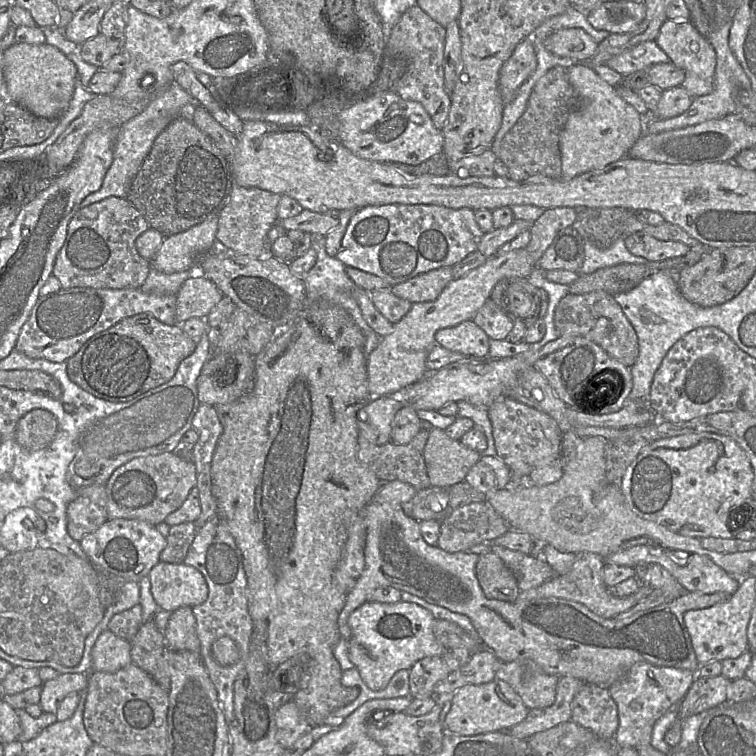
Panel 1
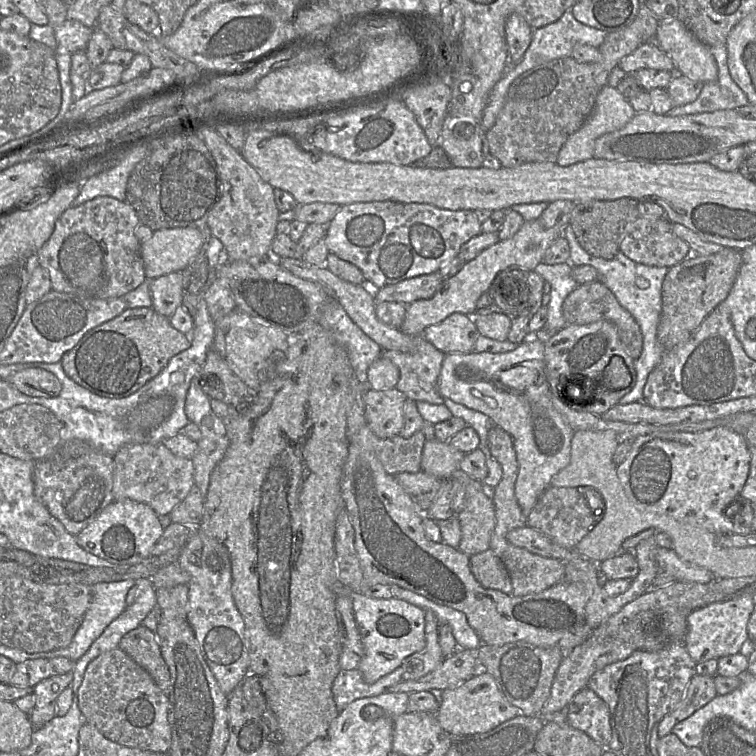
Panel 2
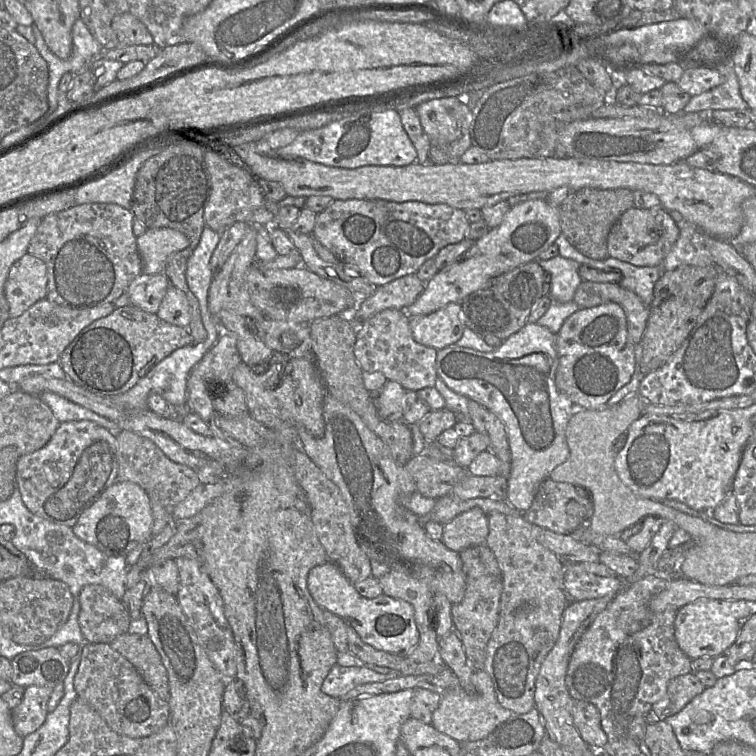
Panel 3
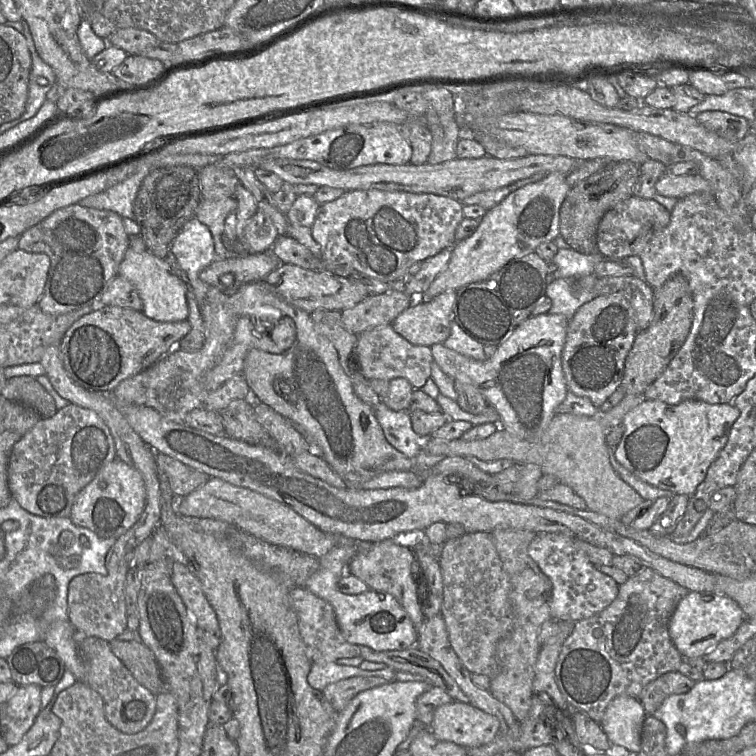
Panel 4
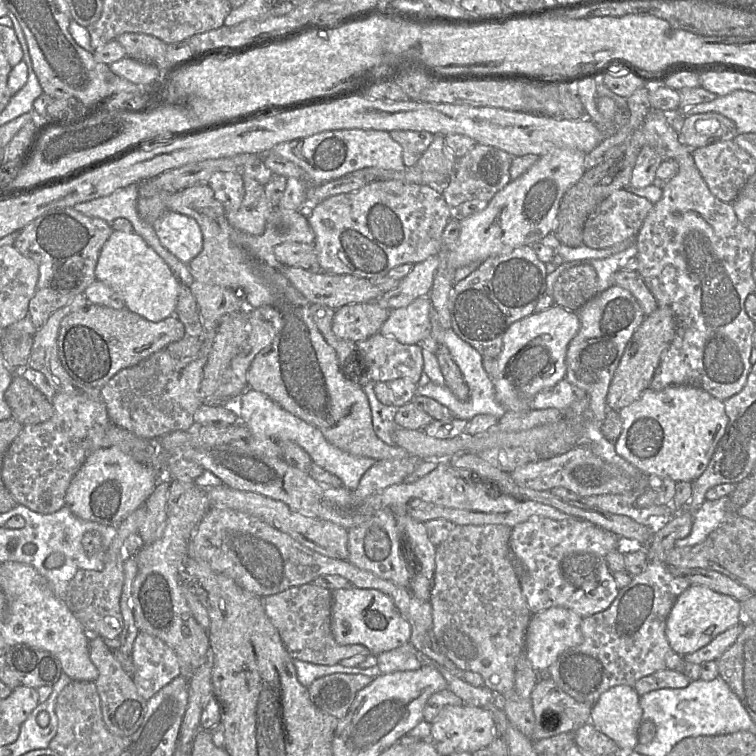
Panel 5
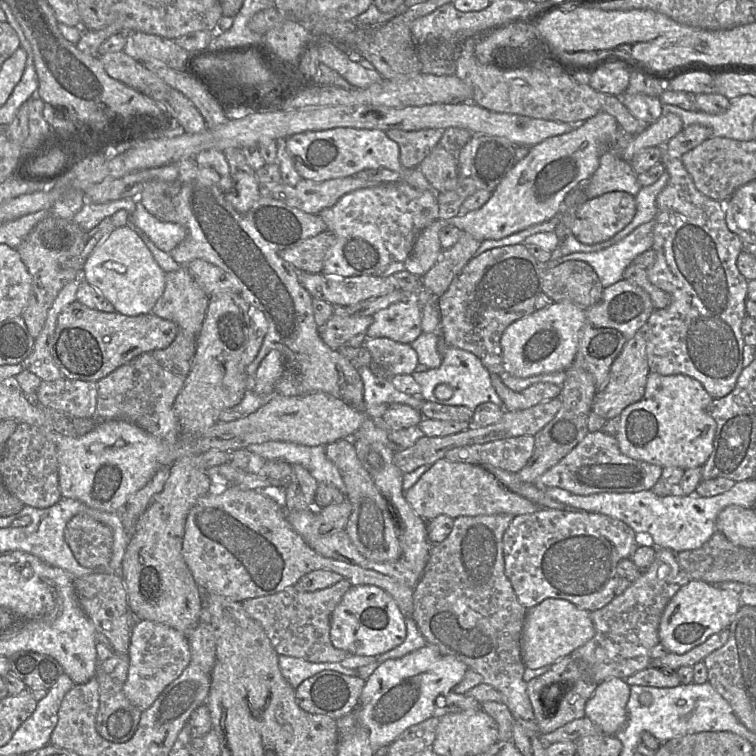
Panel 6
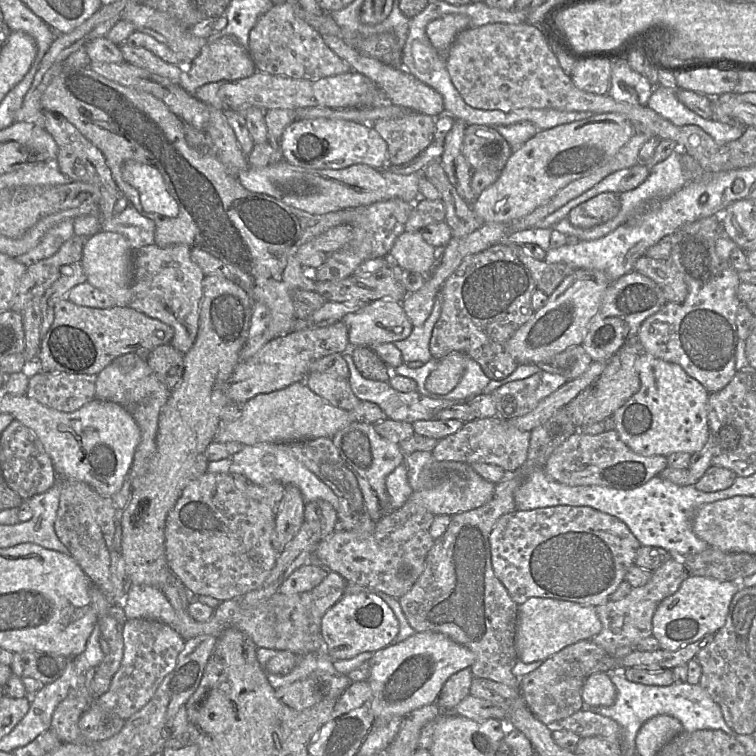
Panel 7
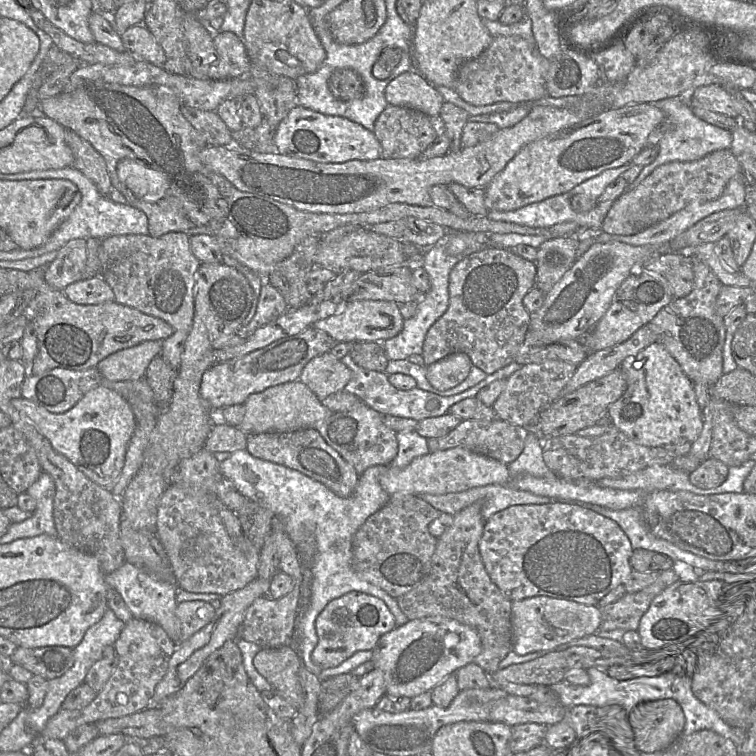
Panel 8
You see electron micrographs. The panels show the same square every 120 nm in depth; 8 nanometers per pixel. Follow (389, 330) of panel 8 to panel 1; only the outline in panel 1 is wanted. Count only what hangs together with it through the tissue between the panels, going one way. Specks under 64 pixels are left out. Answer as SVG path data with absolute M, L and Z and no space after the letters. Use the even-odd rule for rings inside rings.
M471 320L438 330L435 341L441 347L467 358L486 358L489 352L490 338Z

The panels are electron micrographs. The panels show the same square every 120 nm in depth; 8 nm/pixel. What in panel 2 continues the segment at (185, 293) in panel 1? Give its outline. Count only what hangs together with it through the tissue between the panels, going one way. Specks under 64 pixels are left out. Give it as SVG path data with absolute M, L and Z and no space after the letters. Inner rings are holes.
M175 272L149 281L152 296L152 309L170 318L183 304L185 290L184 273Z

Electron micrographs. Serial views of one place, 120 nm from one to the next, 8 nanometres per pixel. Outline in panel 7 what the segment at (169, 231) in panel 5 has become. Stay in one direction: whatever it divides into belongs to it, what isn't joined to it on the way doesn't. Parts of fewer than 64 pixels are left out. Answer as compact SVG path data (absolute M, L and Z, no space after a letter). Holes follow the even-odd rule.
M129 204L120 214L100 221L100 229L125 236L133 250L154 244L155 223Z

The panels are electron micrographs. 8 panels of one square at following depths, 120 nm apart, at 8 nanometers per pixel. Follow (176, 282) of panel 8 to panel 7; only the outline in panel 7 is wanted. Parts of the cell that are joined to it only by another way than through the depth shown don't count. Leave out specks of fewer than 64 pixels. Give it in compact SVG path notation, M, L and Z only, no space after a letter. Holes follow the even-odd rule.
M142 246L133 250L133 279L128 306L170 325L174 329L170 344L185 355L198 332L204 277L201 268L191 259L189 246Z

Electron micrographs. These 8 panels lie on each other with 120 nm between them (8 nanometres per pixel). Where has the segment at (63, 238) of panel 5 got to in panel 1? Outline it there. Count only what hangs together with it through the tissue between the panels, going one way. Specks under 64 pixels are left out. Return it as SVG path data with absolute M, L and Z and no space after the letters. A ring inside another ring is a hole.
M107 197L80 208L68 225L64 245L55 260L53 275L64 288L141 288L151 269L151 261L137 251L137 237L150 226L140 212L124 198Z

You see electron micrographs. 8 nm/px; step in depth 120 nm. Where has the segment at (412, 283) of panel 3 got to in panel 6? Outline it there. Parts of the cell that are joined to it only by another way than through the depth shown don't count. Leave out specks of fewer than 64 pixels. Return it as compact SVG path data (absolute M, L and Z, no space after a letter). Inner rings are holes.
M334 313L319 330L319 334L323 342L334 350L341 347L361 347L367 339L367 330L372 322L372 315L357 317Z

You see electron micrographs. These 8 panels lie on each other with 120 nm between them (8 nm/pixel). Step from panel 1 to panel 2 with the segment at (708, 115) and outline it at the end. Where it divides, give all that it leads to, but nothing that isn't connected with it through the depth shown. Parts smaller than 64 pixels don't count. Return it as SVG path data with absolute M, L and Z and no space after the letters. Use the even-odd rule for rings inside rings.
M726 45L710 48L718 68L717 80L705 83L700 96L694 102L673 107L666 115L683 116L717 110L736 110L749 104L746 94L730 74Z

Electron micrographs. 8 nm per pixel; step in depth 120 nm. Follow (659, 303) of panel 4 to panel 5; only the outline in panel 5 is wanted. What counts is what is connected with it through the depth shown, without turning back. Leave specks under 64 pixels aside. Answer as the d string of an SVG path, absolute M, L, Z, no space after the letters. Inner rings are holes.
M658 306L655 311L645 317L628 342L614 373L607 395L607 405L611 410L620 411L639 399L644 391L650 388L661 356L673 341L676 330L675 315L667 306Z

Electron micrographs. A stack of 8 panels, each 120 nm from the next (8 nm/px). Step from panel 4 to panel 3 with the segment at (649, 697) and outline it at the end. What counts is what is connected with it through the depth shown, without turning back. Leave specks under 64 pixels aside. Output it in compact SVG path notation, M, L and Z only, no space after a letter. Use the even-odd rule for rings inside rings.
M693 673L675 677L668 684L666 696L654 705L648 715L647 724L665 720L668 716L678 713L705 688Z

